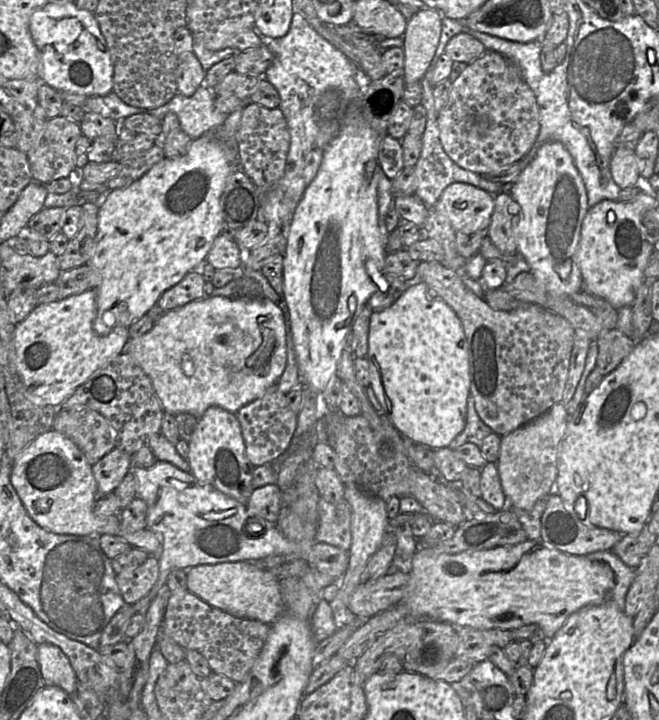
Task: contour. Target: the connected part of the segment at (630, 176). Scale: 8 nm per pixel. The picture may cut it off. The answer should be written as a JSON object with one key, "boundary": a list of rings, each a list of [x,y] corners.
{"boundary":[[[616,146],[610,161],[610,171],[621,190],[636,186],[641,175],[634,150]]]}

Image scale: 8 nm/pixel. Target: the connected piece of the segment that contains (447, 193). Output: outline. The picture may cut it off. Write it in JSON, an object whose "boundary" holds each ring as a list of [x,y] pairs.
{"boundary":[[[466,183],[445,188],[433,208],[444,216],[453,229],[465,233],[487,230],[494,211],[495,197]]]}

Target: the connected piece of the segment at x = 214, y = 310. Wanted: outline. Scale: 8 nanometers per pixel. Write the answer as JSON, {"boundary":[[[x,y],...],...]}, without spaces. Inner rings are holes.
{"boundary":[[[204,296],[201,299],[164,312],[149,332],[139,337],[129,338],[124,352],[127,352],[150,378],[164,412],[172,415],[186,412],[199,419],[209,407],[219,406],[236,413],[242,406],[261,398],[270,389],[276,388],[275,385],[287,362],[284,315],[281,308],[268,298]]]}

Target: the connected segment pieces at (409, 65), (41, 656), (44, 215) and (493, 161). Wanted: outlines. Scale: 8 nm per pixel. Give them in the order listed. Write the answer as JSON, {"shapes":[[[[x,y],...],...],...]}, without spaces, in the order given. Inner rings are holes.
{"shapes":[[[[424,8],[408,20],[402,47],[405,84],[420,82],[430,68],[441,36],[442,18],[438,10]]],[[[38,644],[37,659],[46,686],[58,686],[67,694],[75,689],[77,681],[68,657],[56,645]]],[[[64,207],[42,209],[33,216],[17,236],[28,241],[50,241],[61,232],[66,218],[66,209]]],[[[486,50],[481,57],[469,63],[460,76],[452,82],[448,101],[442,110],[437,114],[437,124],[439,128],[440,141],[447,155],[461,168],[486,177],[506,166],[520,161],[531,150],[540,132],[539,108],[533,91],[524,82],[516,66],[507,60],[503,55],[492,50]],[[481,118],[488,119],[489,127],[486,133],[480,134],[478,132],[478,122]]]]}

